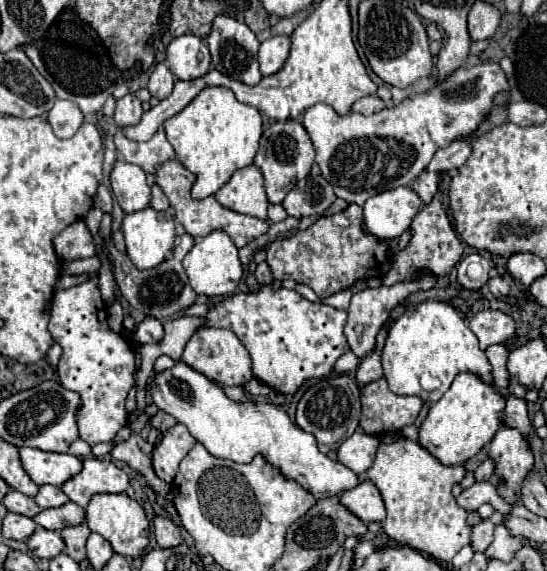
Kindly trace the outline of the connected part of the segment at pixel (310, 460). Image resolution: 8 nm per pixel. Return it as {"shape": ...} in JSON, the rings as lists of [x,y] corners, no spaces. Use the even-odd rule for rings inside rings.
{"shape":[[[183,361],[175,367],[155,375],[151,385],[153,403],[183,423],[189,433],[205,445],[205,449],[217,459],[229,459],[233,463],[251,463],[255,455],[263,455],[271,467],[279,469],[287,479],[297,481],[315,499],[325,499],[353,489],[359,477],[339,461],[331,461],[327,455],[317,451],[317,441],[311,433],[297,427],[285,411],[273,403],[245,401],[237,403],[229,399],[217,383],[197,373]]]}

